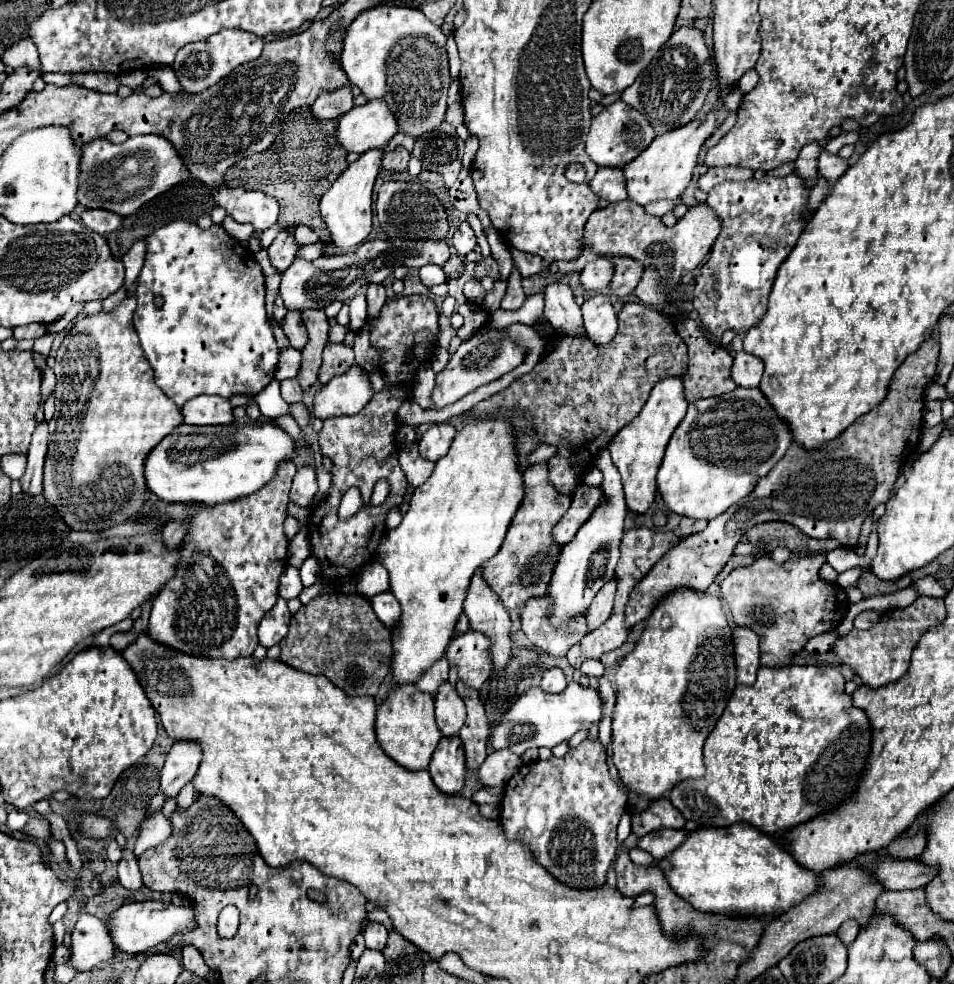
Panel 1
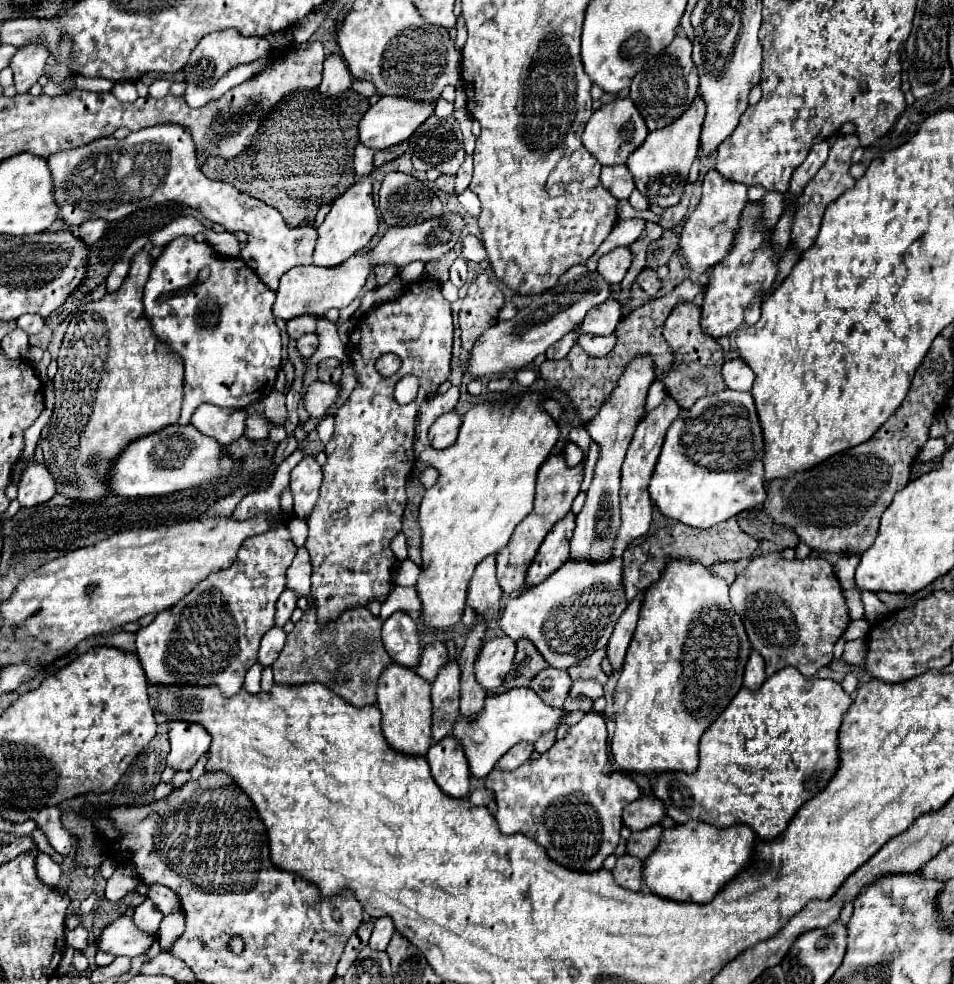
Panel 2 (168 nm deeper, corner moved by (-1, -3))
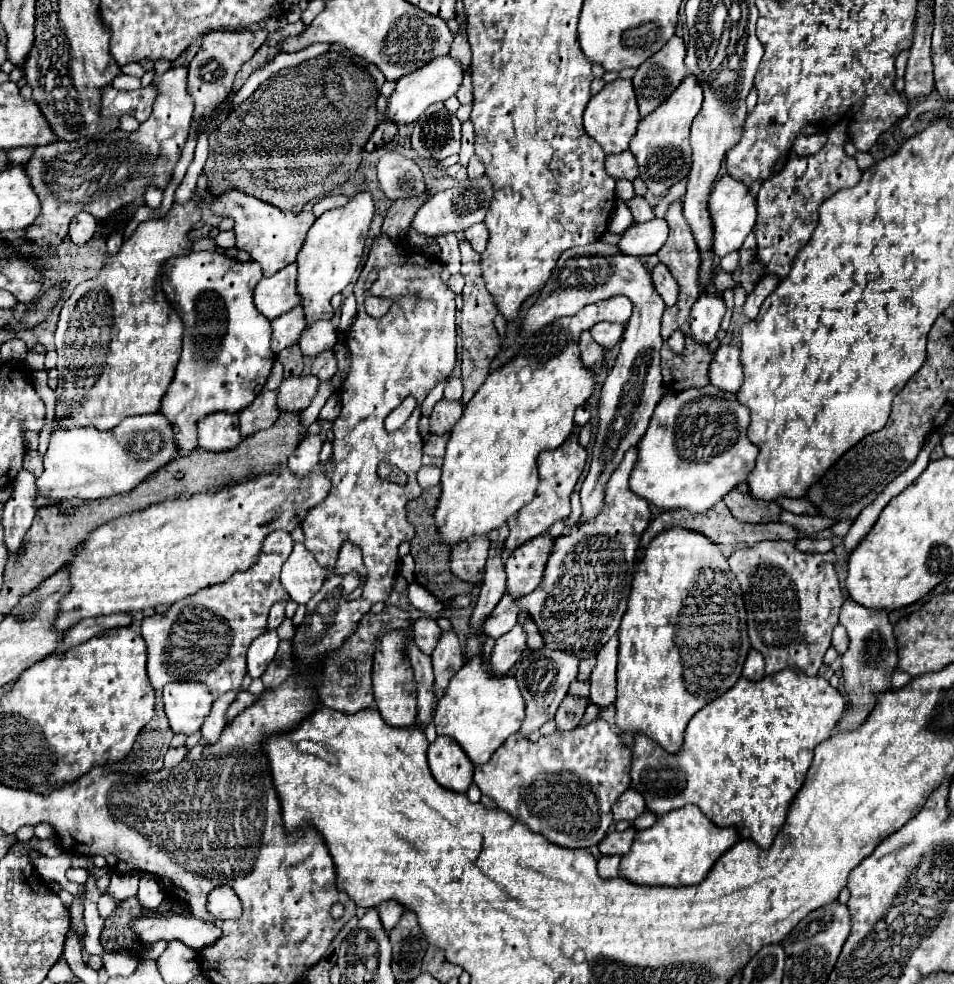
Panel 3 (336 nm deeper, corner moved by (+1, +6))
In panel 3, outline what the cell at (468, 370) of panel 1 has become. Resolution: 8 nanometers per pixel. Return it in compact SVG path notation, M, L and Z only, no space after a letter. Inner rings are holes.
M597 241L585 247L573 247L567 249L559 261L557 267L553 269L547 285L541 291L539 301L527 311L527 317L523 321L523 331L521 335L531 335L535 331L539 331L543 325L551 323L555 317L565 317L565 315L575 315L579 309L583 309L589 303L597 303L601 299L611 299L615 295L625 295L633 301L633 315L631 315L631 331L625 331L623 341L621 341L621 351L617 357L615 367L611 369L611 373L607 375L607 381L603 385L601 391L601 403L599 403L599 425L597 425L597 441L593 445L593 455L591 455L591 469L587 479L583 481L581 487L581 505L583 505L583 517L579 523L583 521L591 521L597 511L601 511L603 507L603 487L609 481L611 473L617 469L617 465L623 461L625 451L629 451L631 447L635 447L641 439L641 435L645 435L645 427L649 427L649 419L653 415L653 409L657 407L659 399L663 397L665 389L663 389L663 379L661 379L661 369L659 369L659 349L663 345L661 339L661 315L665 311L665 303L661 299L661 295L655 291L653 279L651 279L651 271L645 269L645 265L631 255L625 255L619 251L617 245L605 243L605 241Z

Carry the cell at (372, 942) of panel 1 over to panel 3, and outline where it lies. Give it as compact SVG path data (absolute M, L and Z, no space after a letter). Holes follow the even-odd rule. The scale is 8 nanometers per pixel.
M383 901L377 907L377 911L379 911L379 917L381 917L381 921L383 921L387 931L391 931L397 925L399 917L405 913L405 909L401 909L401 905L395 903L395 901Z

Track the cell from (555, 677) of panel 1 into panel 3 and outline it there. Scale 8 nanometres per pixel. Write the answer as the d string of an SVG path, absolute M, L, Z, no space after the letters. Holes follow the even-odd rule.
M549 647L525 649L521 659L517 661L515 669L517 671L515 671L513 677L517 679L517 685L521 689L525 705L527 705L527 717L525 717L519 733L529 735L531 731L539 729L543 723L547 723L555 717L557 707L563 701L563 697L567 695L571 681L577 679L579 659L573 657L573 655L567 655L565 651L557 651L557 649L549 649Z

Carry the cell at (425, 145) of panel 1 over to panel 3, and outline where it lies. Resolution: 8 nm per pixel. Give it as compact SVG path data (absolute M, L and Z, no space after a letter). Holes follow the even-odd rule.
M441 109L429 117L421 117L415 123L411 135L411 149L421 157L445 159L459 153L461 147L461 121L447 109Z

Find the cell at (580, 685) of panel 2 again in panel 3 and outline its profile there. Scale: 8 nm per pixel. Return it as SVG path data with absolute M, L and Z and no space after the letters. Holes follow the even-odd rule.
M567 695L555 715L555 723L557 723L557 729L559 731L569 731L569 729L575 729L587 709L587 697L571 697Z

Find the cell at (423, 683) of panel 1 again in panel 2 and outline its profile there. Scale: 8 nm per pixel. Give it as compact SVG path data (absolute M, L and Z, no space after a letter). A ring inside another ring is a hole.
M431 644L423 650L423 656L419 660L419 666L415 668L415 672L425 678L427 682L433 682L435 676L439 674L439 670L447 664L449 656L447 656L447 648L445 644Z

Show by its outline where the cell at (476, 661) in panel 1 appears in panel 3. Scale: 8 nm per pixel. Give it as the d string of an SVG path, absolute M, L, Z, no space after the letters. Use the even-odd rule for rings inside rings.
M517 623L509 633L505 633L503 637L499 637L495 641L491 659L489 659L489 667L495 675L505 675L521 657L521 653L525 651L525 641L527 635L523 631L523 627Z

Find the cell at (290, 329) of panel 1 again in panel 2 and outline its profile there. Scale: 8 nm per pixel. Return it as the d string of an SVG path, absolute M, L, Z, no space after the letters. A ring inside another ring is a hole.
M303 334L303 336L297 340L297 350L299 350L299 354L301 354L303 358L309 358L309 356L315 352L317 344L319 344L317 336L313 336L313 334Z

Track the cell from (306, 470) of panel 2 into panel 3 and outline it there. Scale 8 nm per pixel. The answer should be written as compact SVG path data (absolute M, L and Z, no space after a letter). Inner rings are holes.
M307 435L299 447L289 455L289 467L299 475L307 475L311 467L319 463L319 451L321 451L321 437L319 435Z

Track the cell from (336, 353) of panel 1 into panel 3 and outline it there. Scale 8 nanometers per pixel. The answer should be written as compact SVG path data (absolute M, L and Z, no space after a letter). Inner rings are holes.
M325 351L325 353L317 355L315 361L313 361L311 373L313 373L319 381L329 381L329 379L337 373L337 359L335 359L333 351Z

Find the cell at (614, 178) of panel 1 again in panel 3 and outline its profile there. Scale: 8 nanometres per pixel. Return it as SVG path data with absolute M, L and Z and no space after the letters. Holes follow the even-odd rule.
M623 151L623 153L617 153L617 155L607 155L605 169L615 179L629 179L629 181L633 181L639 175L637 161L635 161L631 151Z

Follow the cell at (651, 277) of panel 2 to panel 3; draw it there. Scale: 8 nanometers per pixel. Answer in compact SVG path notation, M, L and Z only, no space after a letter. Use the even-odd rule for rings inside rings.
M659 263L651 273L653 273L655 289L657 289L657 293L663 297L665 305L667 305L667 307L675 305L675 303L677 303L677 295L679 295L679 287L677 287L677 281L673 279L671 271L669 271L663 263Z

